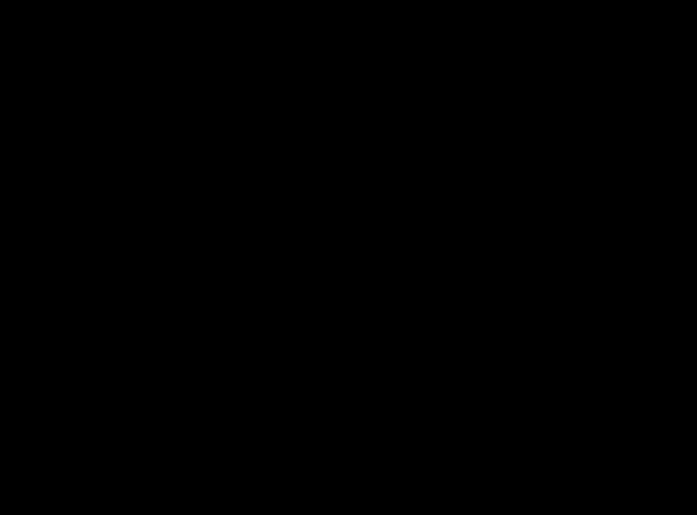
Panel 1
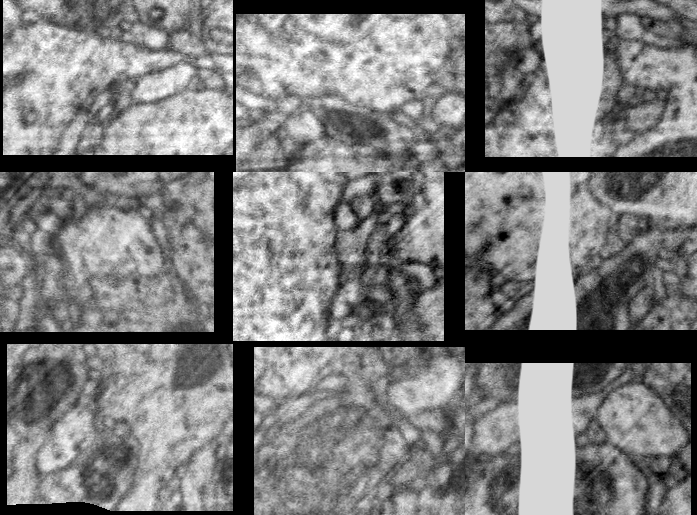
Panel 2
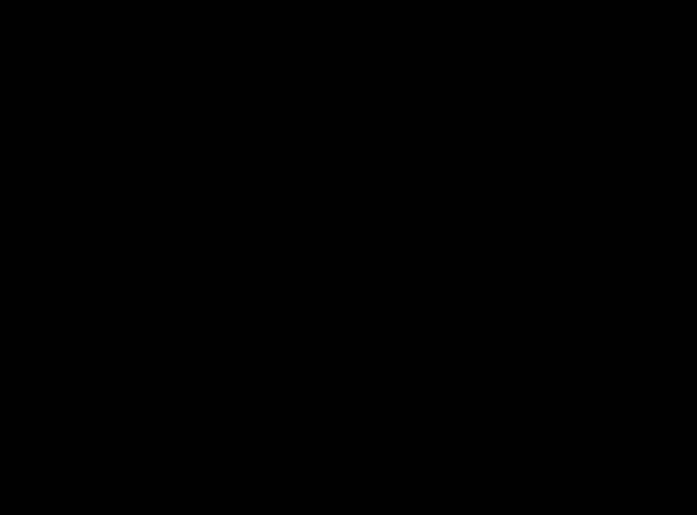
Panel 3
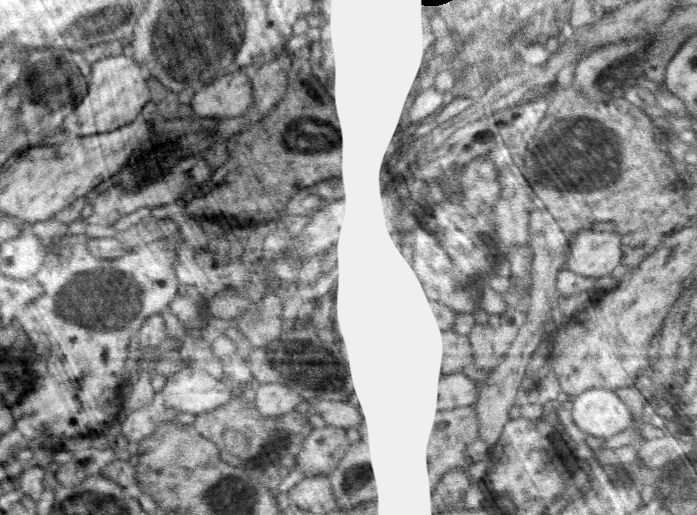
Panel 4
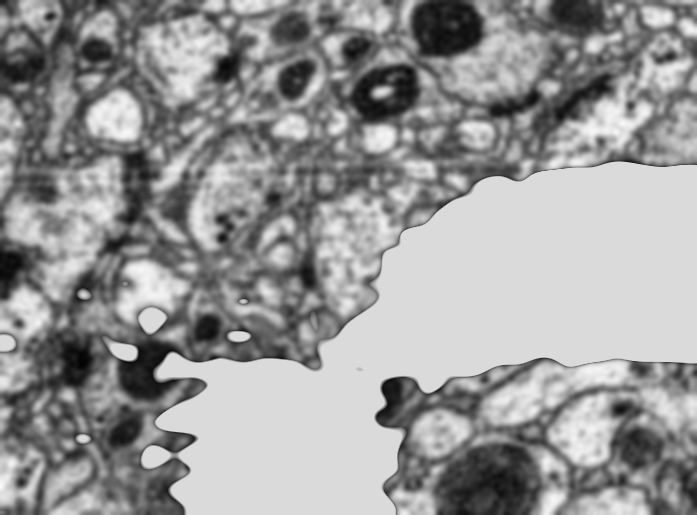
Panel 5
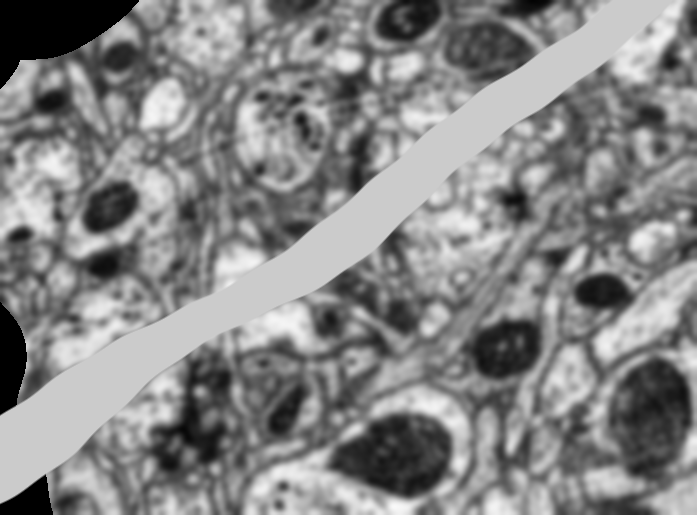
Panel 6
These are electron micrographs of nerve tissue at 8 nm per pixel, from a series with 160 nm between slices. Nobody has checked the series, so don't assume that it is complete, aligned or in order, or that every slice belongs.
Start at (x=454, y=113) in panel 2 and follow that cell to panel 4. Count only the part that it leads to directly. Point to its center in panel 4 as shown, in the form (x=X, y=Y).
(x=271, y=399)

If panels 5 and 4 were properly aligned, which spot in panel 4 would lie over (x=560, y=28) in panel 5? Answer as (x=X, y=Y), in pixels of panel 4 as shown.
(x=109, y=502)

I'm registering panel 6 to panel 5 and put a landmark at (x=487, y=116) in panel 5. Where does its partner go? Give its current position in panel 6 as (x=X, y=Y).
(x=522, y=13)

